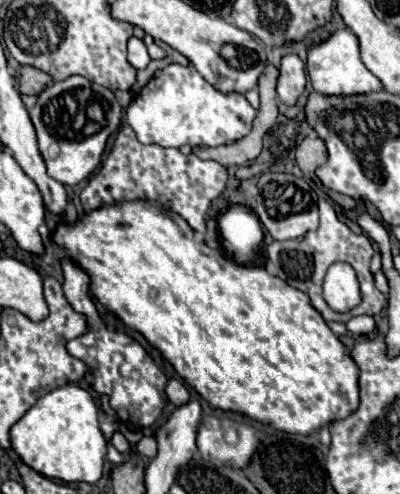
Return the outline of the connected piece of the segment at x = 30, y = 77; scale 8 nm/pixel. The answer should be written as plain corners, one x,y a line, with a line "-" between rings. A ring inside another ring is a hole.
23,65
19,69
19,91
23,95
39,95
47,85
55,83
53,77
49,77
47,73
35,69
35,67
29,67
29,65

